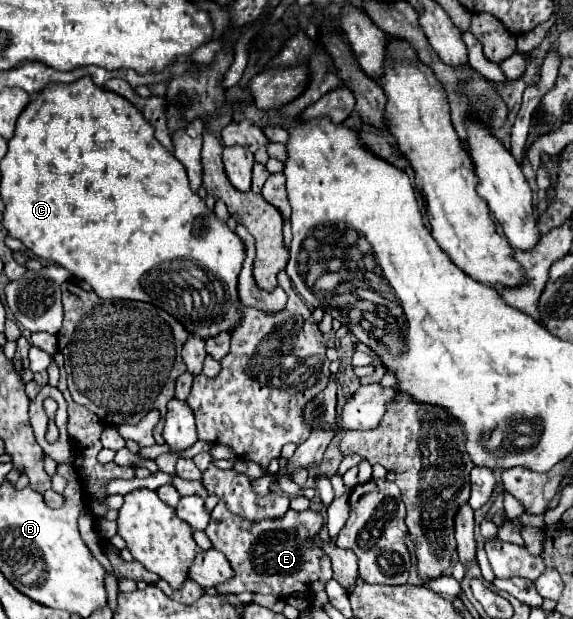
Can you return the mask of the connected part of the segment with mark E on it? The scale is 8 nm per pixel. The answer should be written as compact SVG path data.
M218 502L218 506L212 510L212 522L206 534L212 540L214 548L228 556L236 576L232 578L232 582L224 582L224 586L218 586L216 590L228 594L274 594L278 598L286 598L296 592L316 594L318 584L320 590L324 590L326 582L332 578L330 558L324 554L322 548L308 546L308 540L312 540L322 530L322 526L322 514L312 508L304 512L288 510L282 518L250 522L246 518L240 518L238 514L232 514L226 502Z

